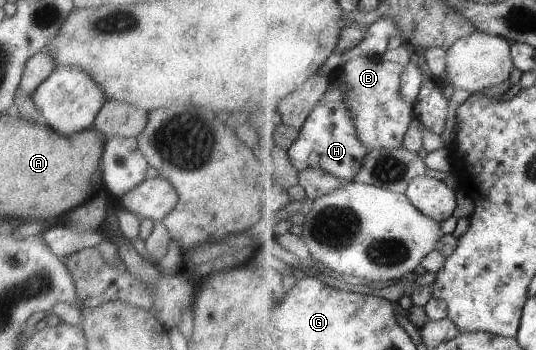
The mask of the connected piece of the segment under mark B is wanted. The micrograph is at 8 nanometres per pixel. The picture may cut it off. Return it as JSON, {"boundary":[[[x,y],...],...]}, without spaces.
{"boundary":[[[383,56],[372,58],[356,57],[350,59],[344,65],[344,68],[336,75],[338,80],[330,84],[338,83],[347,92],[347,107],[355,112],[355,121],[357,122],[359,136],[362,142],[372,151],[374,149],[392,148],[403,145],[404,137],[415,117],[413,113],[414,105],[409,105],[400,94],[401,78],[404,72],[404,65],[386,60]]]}

